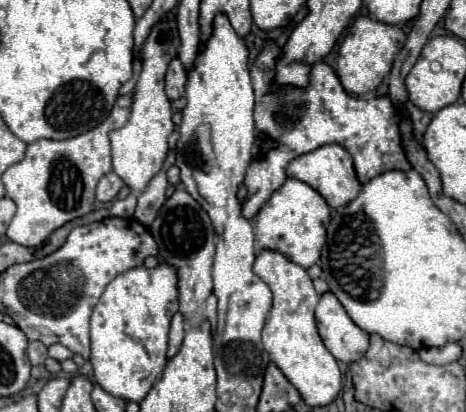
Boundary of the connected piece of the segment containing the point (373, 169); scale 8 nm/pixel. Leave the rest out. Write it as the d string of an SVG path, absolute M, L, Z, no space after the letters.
M271 42L265 44L263 52L251 66L251 80L255 88L255 126L257 130L277 140L277 148L267 152L263 158L251 162L245 174L247 198L241 202L243 216L251 220L259 208L271 198L271 194L285 182L287 164L325 144L341 144L351 152L355 162L355 172L359 180L365 184L371 178L379 176L387 170L409 170L403 156L403 148L399 144L399 116L393 108L389 96L371 98L371 100L357 100L349 96L339 78L335 76L333 68L325 62L317 62L311 70L311 84L307 88L275 88L273 86L273 70L275 58L279 56L279 48Z

